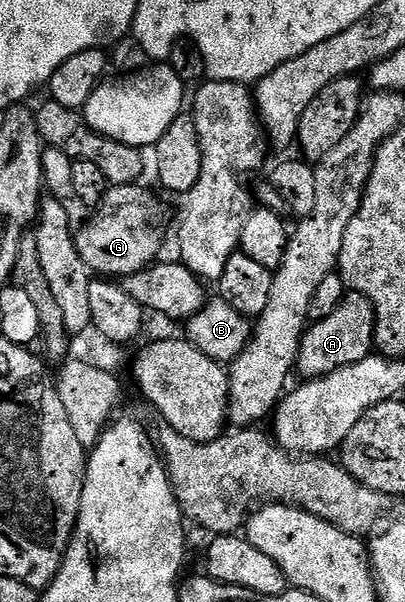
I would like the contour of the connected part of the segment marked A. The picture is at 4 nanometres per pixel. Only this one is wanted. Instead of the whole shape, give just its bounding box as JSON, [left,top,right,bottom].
[296,291,374,379]

